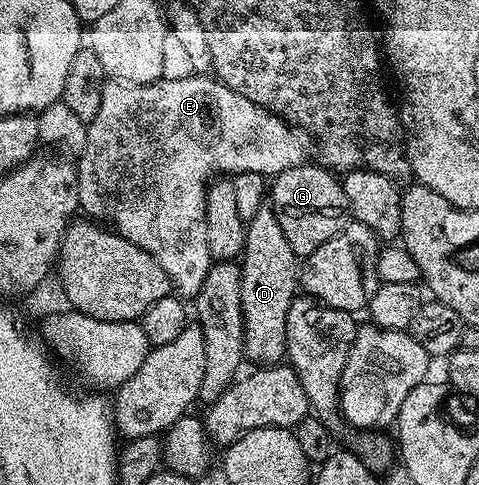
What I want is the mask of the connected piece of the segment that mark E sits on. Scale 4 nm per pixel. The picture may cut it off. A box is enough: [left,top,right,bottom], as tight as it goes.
[75,72,310,300]

